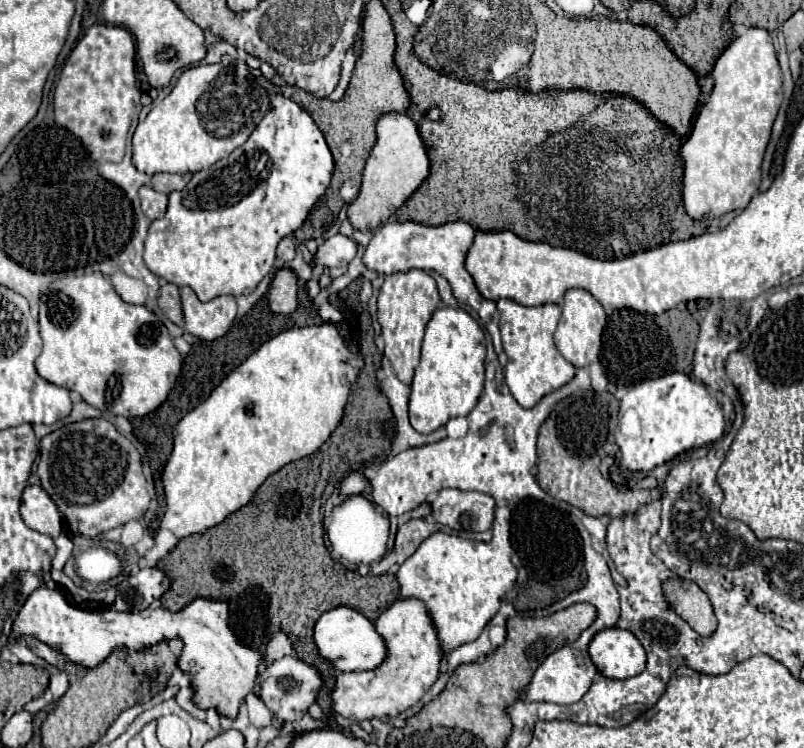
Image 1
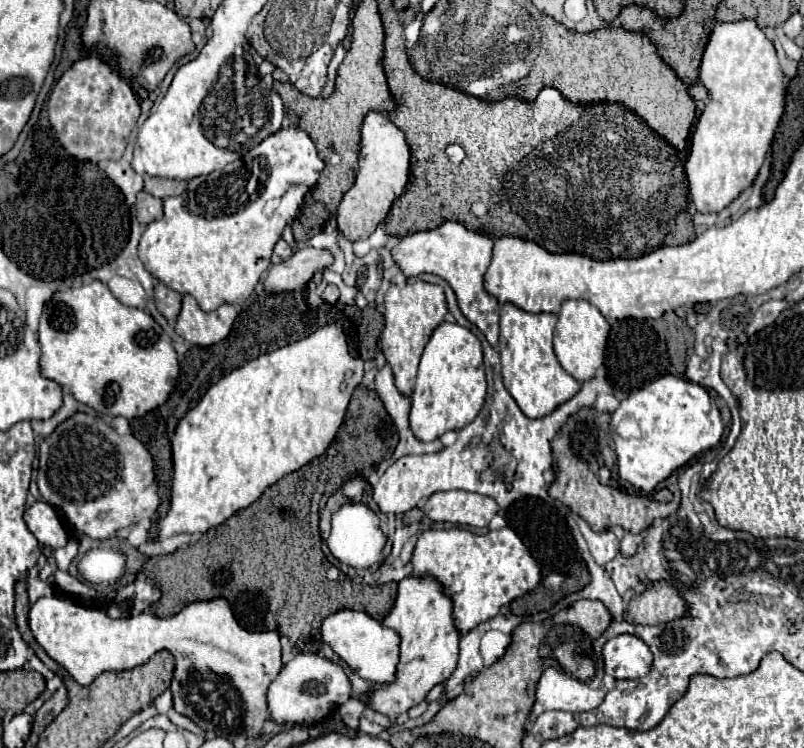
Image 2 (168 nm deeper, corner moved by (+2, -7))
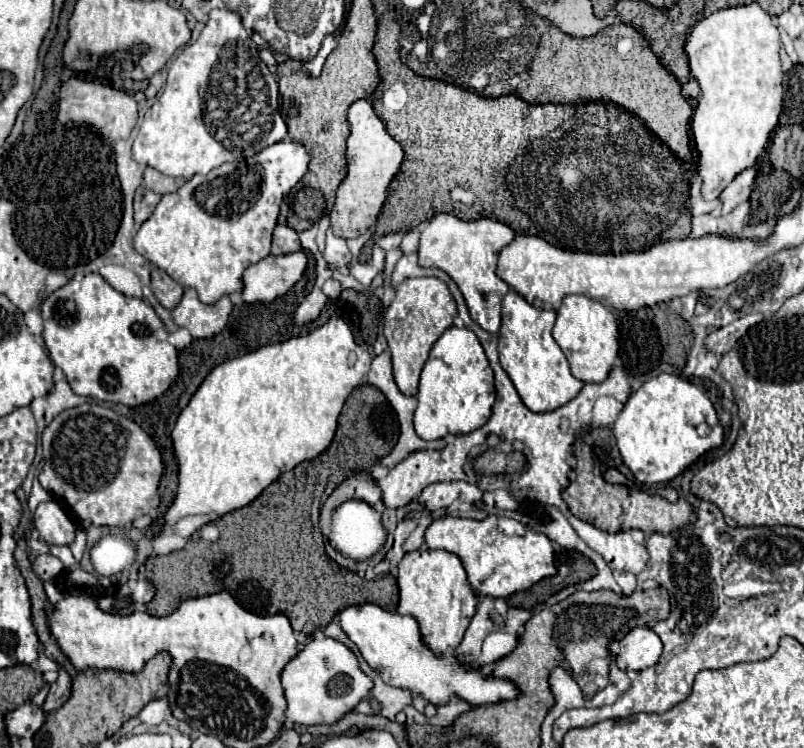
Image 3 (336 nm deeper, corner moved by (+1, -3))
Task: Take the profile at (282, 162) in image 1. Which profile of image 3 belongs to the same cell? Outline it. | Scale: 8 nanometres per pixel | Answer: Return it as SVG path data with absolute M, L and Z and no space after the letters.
M284 139L250 157L250 163L244 159L236 163L224 163L222 167L212 169L208 175L196 175L188 179L178 191L162 195L150 219L146 219L138 229L134 237L134 249L150 263L166 271L180 285L194 287L202 303L212 305L222 295L238 293L242 289L240 277L244 269L270 253L272 229L276 227L280 203L308 171L308 159L310 157L304 145Z

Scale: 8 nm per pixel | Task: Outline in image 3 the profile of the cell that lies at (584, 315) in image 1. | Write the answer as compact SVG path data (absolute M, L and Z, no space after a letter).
M586 295L564 297L562 307L558 309L558 319L554 323L552 337L564 351L572 375L584 383L602 383L608 377L620 349L618 323L614 315L602 303Z

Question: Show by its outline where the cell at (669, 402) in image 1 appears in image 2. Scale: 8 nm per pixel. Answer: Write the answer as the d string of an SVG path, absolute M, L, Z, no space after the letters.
M665 374L621 401L611 419L619 477L635 489L651 493L657 483L697 453L713 449L723 437L723 421L709 393L691 381Z

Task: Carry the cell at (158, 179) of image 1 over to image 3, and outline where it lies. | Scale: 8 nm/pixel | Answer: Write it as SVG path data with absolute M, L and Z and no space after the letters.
M150 167L144 169L144 185L148 189L152 189L154 193L160 193L160 195L174 193L178 189L178 183L174 177L168 177L168 175L164 175L156 169L150 169Z

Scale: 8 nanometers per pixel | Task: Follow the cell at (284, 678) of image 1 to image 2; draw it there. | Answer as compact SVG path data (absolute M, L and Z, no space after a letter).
M297 653L291 661L283 665L277 679L269 685L267 705L269 715L275 723L299 723L313 725L319 723L331 707L345 703L351 697L351 683L341 667L319 657L315 653Z

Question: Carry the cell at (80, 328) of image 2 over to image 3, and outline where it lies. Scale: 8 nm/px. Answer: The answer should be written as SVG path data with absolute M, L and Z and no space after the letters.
M88 273L82 279L70 279L64 287L56 289L42 301L40 311L44 319L42 337L50 351L50 359L64 371L66 381L76 395L136 407L164 395L176 380L178 351L168 343L168 331L152 305L118 293L98 273Z

